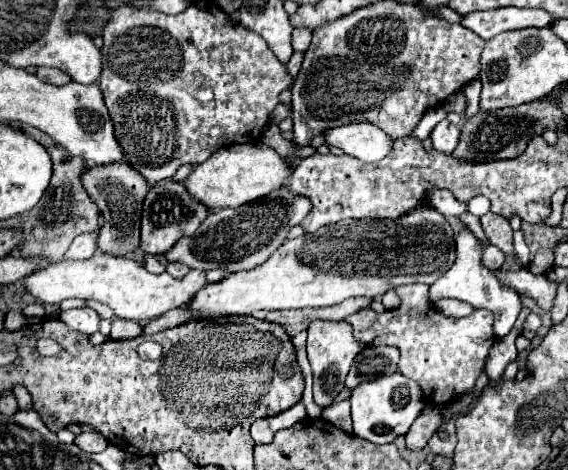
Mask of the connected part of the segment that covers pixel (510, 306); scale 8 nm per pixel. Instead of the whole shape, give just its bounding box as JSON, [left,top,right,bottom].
[429,230,523,338]

